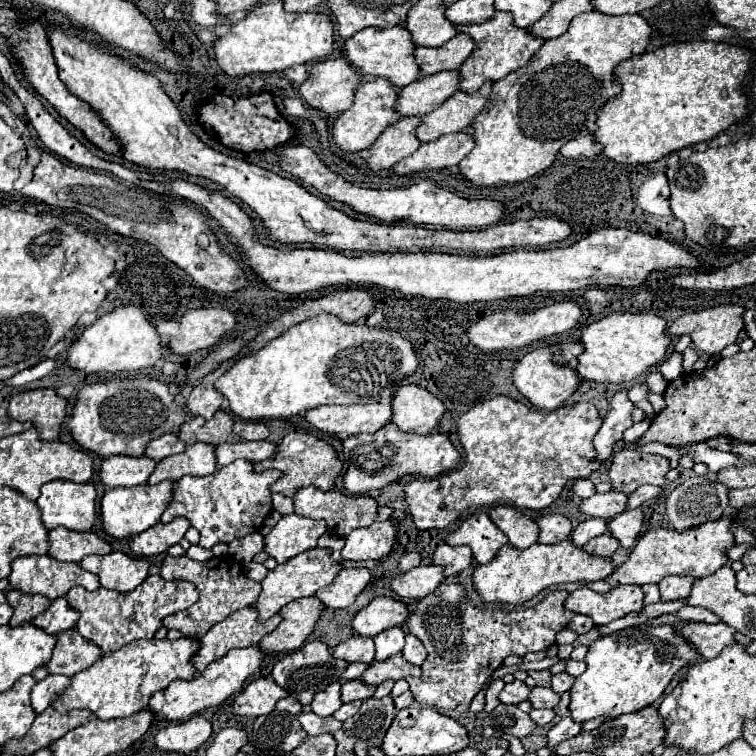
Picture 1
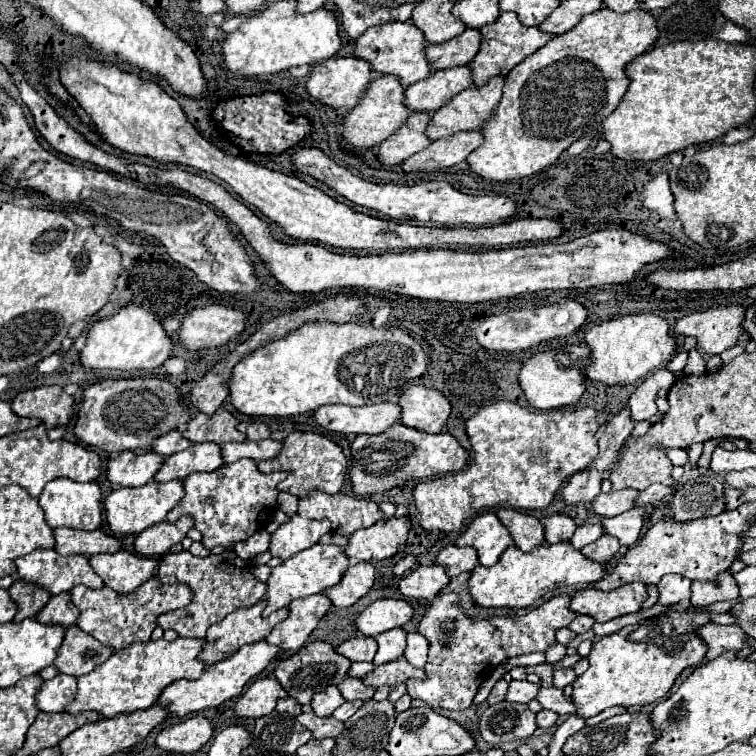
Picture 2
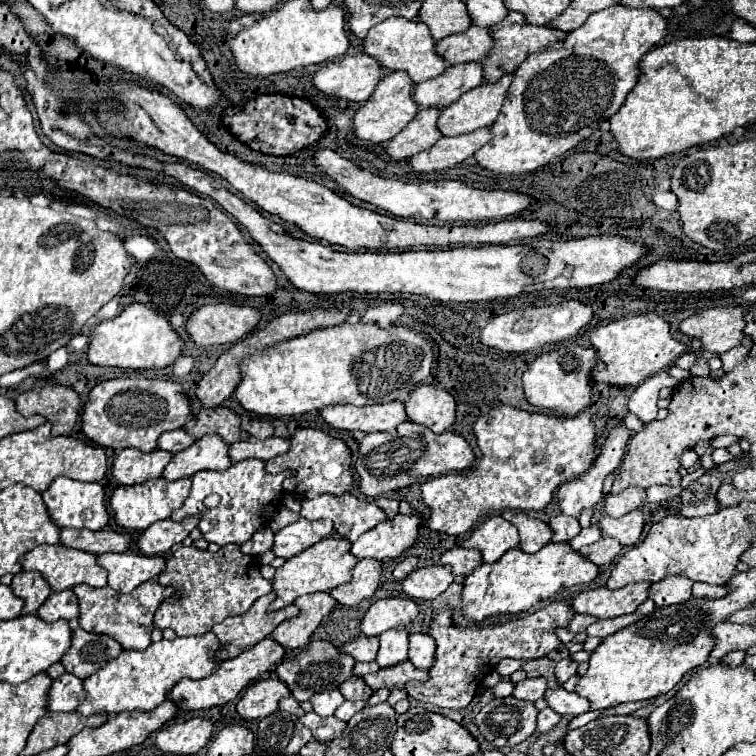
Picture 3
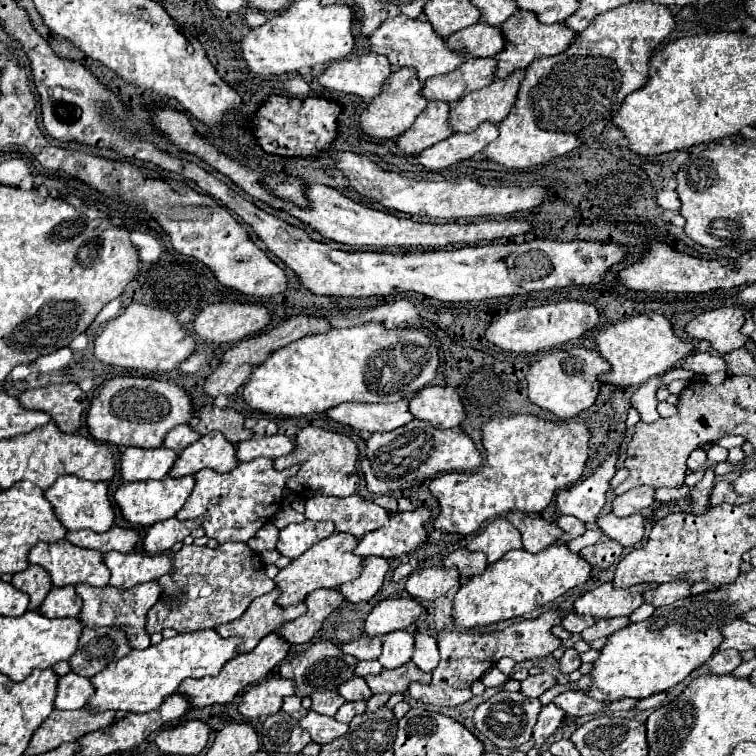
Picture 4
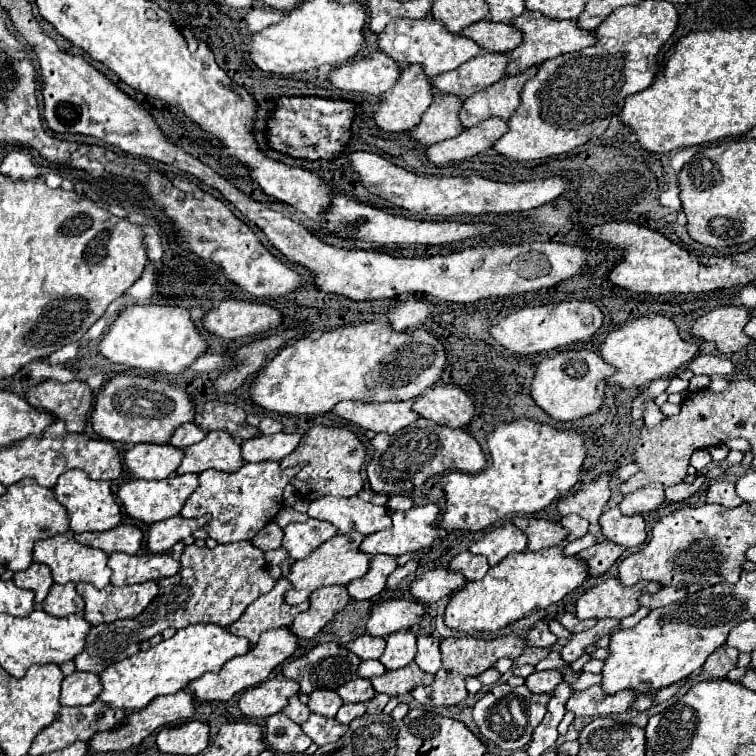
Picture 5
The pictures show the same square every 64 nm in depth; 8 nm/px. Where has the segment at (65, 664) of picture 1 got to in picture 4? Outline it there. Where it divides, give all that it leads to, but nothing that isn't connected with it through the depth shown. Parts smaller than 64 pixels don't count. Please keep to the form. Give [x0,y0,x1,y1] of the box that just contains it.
[70,628,132,676]

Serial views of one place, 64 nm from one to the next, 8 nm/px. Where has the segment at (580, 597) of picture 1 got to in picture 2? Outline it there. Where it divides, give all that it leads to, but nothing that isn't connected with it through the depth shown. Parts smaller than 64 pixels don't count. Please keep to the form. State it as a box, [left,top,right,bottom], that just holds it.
[568,582,648,622]

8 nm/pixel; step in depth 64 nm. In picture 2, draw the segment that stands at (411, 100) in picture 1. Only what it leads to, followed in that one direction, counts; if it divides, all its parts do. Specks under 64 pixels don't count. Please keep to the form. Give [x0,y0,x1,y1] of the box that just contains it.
[406,66,472,112]

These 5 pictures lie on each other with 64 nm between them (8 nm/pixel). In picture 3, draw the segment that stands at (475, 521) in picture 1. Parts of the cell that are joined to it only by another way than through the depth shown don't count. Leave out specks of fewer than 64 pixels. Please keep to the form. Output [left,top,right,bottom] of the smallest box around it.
[462,514,518,562]

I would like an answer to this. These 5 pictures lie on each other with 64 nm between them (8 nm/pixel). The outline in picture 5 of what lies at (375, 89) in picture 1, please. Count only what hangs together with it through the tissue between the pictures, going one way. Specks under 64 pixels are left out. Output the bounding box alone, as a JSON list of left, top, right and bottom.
[370,64,432,132]

